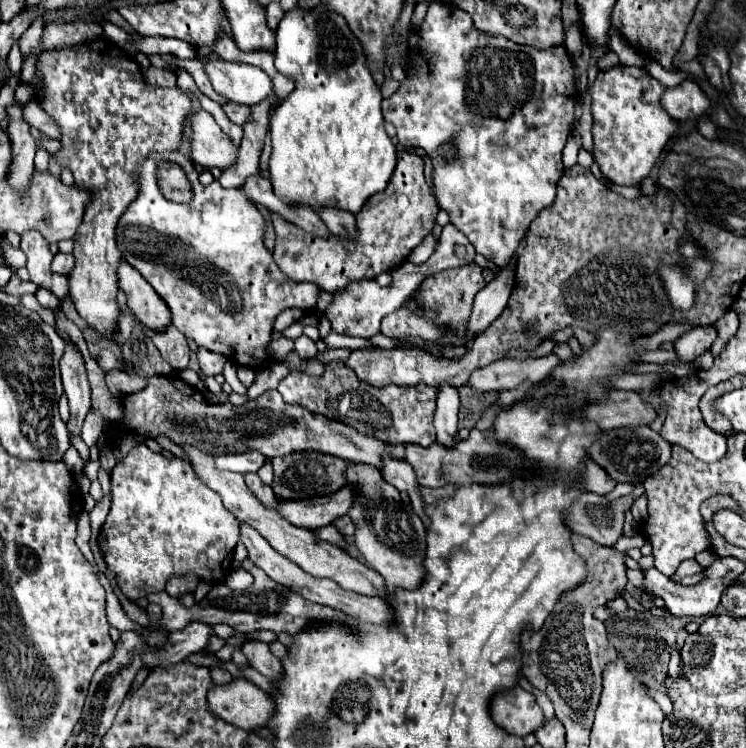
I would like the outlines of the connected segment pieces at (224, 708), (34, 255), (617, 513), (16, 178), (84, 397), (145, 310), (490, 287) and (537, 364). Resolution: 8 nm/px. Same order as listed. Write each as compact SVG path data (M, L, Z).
M233 680L229 686L211 690L209 708L225 722L251 732L267 726L275 712L275 702L253 682Z
M31 230L21 234L21 250L27 256L29 280L39 288L53 292L63 302L69 296L67 276L57 276L51 272L49 266L51 266L53 254L49 250L49 242L37 230Z
M635 484L635 490L629 496L615 500L613 504L607 502L603 496L585 492L581 494L571 508L565 512L565 524L571 532L583 534L597 544L613 546L617 538L623 534L625 512L631 508L633 500L643 494L643 484Z
M21 84L15 90L15 104L7 106L7 132L13 144L13 162L7 174L7 183L17 192L25 192L33 174L33 158L35 158L35 138L29 132L29 124L23 118L23 106L33 100L33 88L29 84Z
M67 344L67 350L61 358L61 378L63 378L65 394L69 398L69 412L71 412L67 430L69 430L69 438L73 438L81 434L83 420L91 408L91 388L85 376L81 352L71 344Z
M127 262L119 266L119 288L127 294L129 310L149 330L165 330L171 324L171 310L167 310L167 304L143 282L143 278L139 278L137 270L127 266Z
M509 262L501 266L497 276L475 296L475 304L469 320L471 334L481 334L503 312L511 296L513 278L515 278L515 264Z
M555 354L527 360L509 360L509 358L497 360L487 368L479 368L471 376L469 386L475 392L491 392L491 390L513 390L521 382L539 384L547 378L547 374L553 372L553 368L559 362L561 360Z

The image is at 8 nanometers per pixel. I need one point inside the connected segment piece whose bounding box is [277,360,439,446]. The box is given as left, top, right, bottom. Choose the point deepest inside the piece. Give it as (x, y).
(393, 414)

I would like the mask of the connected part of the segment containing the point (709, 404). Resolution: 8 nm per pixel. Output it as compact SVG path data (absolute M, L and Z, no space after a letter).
M723 382L723 384L717 384L717 386L709 388L701 398L701 414L703 414L705 422L707 422L707 426L711 426L713 430L723 432L723 434L725 434L725 430L729 430L727 428L727 418L723 418L721 412L715 408L715 400L721 398L723 394L727 394L727 392L729 392L729 388Z

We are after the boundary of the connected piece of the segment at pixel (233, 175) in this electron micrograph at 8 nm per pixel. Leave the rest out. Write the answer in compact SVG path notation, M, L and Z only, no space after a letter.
M277 94L265 98L257 106L251 108L249 120L243 124L243 142L239 147L239 154L235 165L229 170L223 170L219 184L223 188L241 188L246 178L259 174L259 156L265 144L267 128L269 128L269 114L279 104Z

